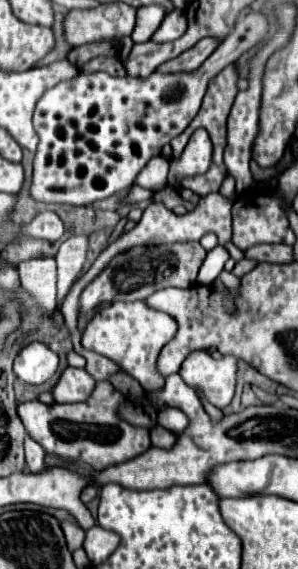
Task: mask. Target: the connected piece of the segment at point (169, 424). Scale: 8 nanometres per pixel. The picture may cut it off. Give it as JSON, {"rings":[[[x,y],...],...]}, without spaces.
{"rings":[[[168,407],[158,413],[158,425],[162,425],[164,429],[168,429],[172,433],[178,433],[188,427],[188,417],[180,409]]]}

